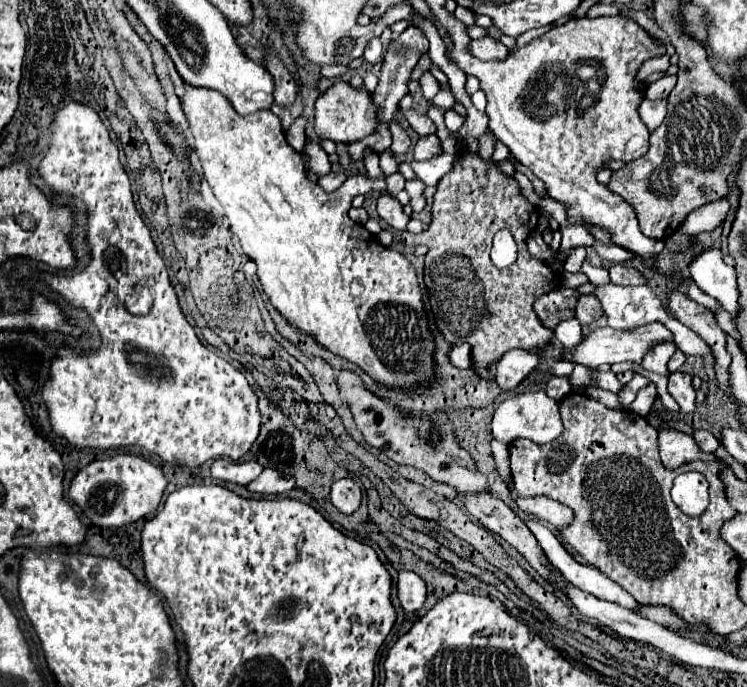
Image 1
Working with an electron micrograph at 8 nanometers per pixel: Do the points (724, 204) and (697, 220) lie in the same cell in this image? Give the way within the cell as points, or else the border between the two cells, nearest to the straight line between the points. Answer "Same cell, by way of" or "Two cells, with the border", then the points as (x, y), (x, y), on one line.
Same cell, by way of (710, 216)

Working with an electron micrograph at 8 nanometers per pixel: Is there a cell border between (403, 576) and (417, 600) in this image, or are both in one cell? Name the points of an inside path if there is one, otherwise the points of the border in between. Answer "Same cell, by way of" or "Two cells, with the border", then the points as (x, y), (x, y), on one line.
Same cell, by way of (417, 583)

